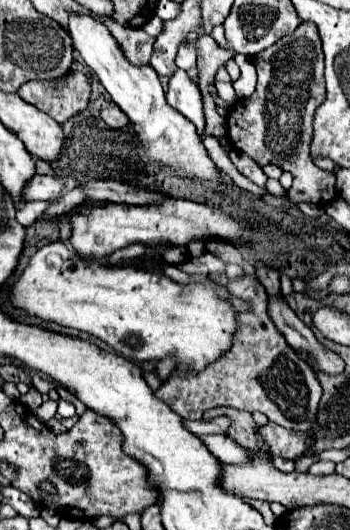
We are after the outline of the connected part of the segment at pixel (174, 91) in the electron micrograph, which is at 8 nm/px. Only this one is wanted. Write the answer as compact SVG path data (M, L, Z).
M176 70L174 76L170 78L166 100L174 110L178 110L182 116L186 116L196 126L196 132L200 136L204 134L206 126L204 126L202 96L200 96L196 82L190 80L184 70Z

